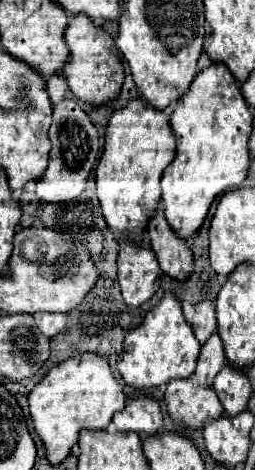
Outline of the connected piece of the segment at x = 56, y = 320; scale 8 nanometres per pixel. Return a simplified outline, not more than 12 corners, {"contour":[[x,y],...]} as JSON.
{"contour":[[37,312],[35,324],[45,336],[65,328],[67,314]]}

